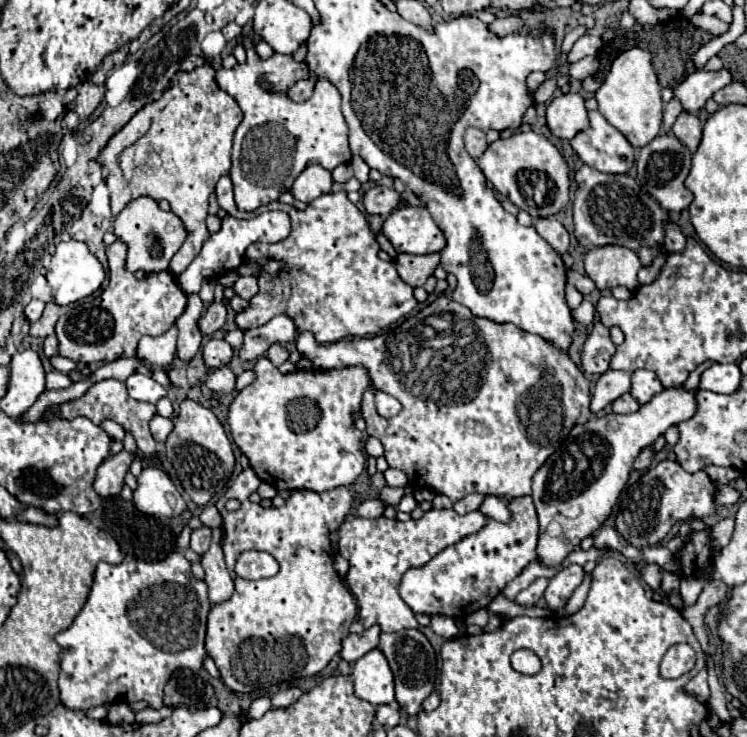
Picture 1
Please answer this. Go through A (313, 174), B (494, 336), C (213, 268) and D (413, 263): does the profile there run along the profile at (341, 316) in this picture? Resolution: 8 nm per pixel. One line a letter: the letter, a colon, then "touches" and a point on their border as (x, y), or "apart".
A: touches (319, 196)
B: touches (341, 338)
C: touches (271, 242)
D: touches (400, 276)

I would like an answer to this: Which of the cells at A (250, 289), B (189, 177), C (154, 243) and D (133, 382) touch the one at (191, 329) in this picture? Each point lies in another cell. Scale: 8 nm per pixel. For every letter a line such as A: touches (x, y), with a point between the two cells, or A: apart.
A: apart
B: apart
C: apart
D: apart

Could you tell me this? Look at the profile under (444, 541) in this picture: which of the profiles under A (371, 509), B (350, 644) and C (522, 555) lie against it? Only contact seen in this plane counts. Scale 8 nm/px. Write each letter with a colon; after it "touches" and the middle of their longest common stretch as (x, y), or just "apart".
A: touches (367, 518)
B: touches (375, 624)
C: touches (428, 562)

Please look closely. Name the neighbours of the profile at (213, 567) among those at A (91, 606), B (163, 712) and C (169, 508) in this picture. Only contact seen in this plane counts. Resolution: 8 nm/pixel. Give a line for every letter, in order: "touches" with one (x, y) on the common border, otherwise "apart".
A: touches (207, 591)
B: apart
C: apart

